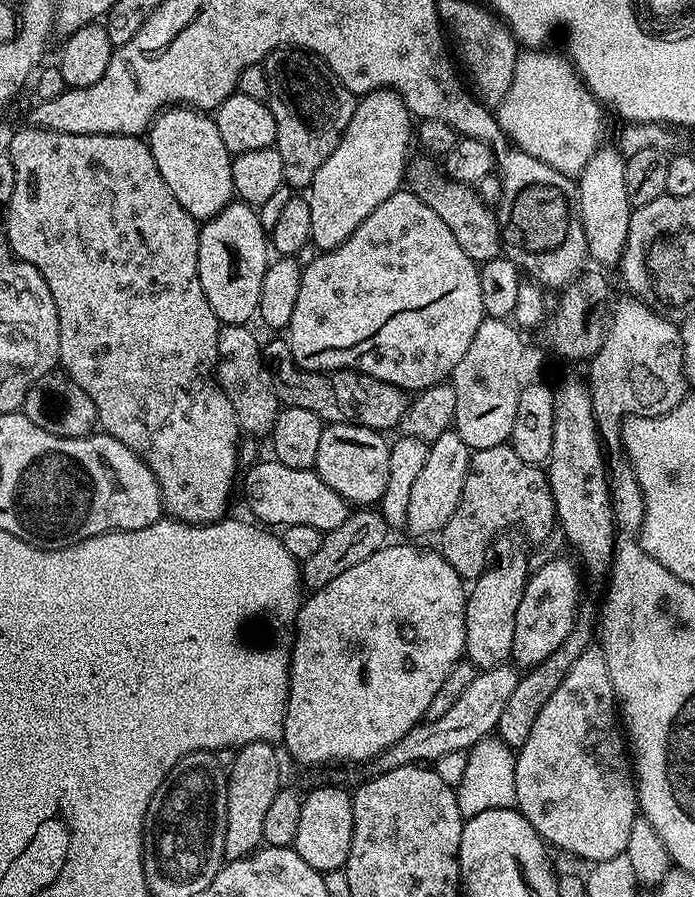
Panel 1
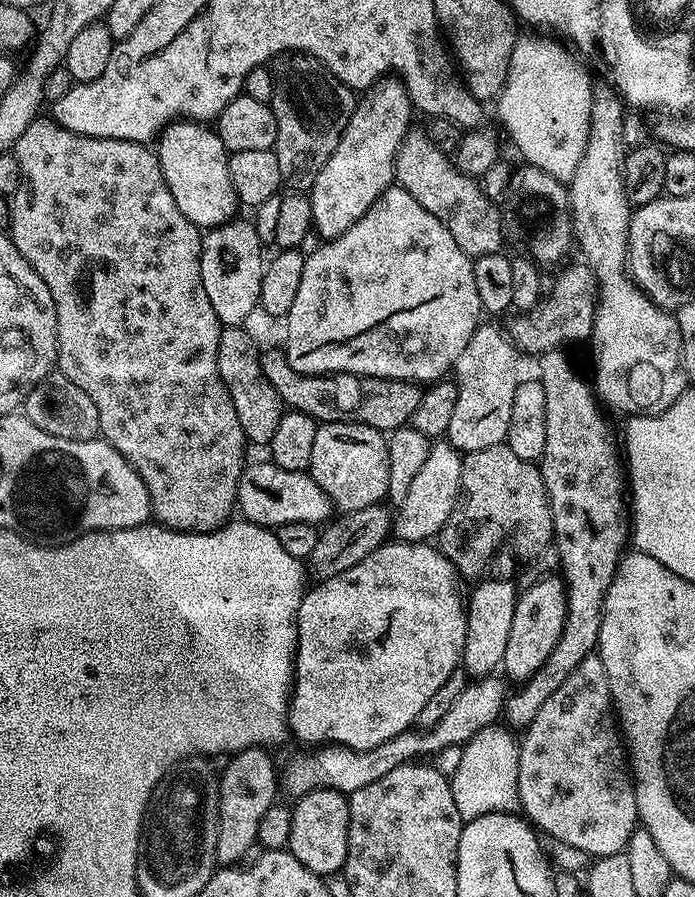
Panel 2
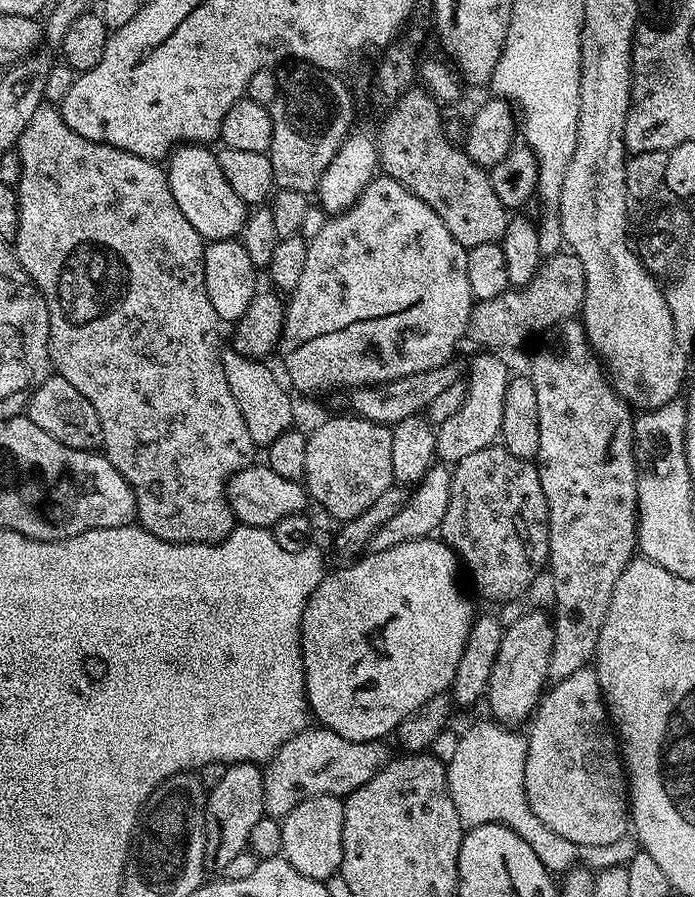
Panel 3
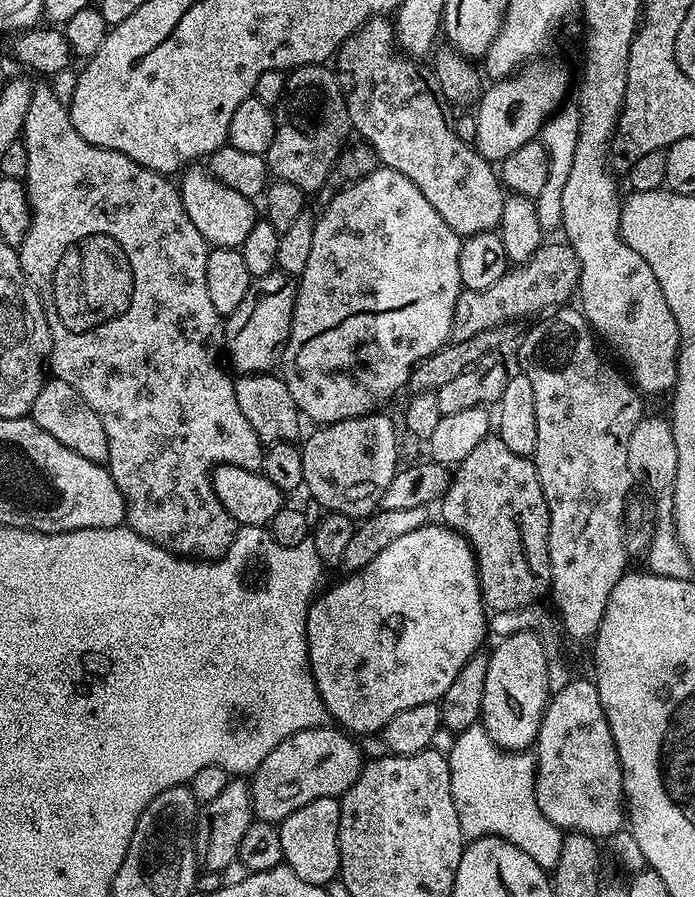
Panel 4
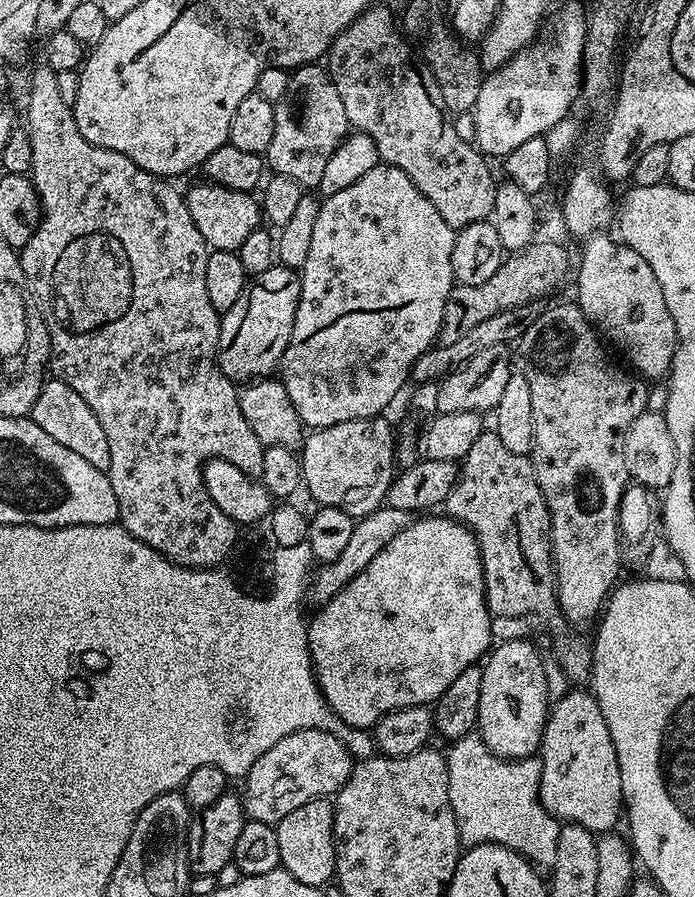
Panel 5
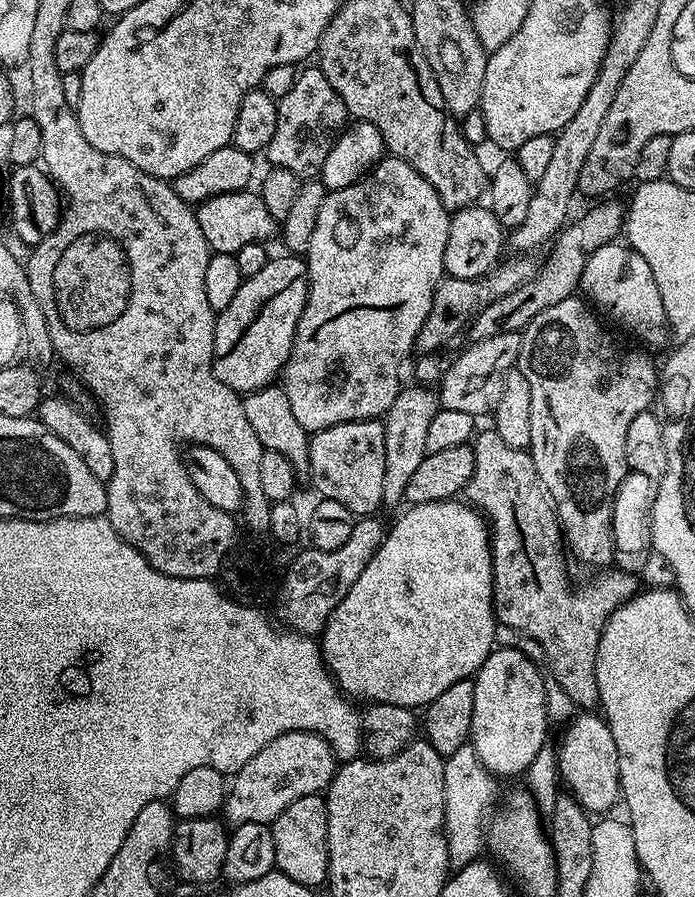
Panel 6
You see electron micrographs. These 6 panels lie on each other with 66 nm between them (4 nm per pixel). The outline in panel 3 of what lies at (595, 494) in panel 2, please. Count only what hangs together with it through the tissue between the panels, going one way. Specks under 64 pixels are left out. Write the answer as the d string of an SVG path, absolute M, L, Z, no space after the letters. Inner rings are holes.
M573 318L557 324L543 337L544 345L532 356L530 378L538 394L538 454L536 469L548 503L548 563L554 576L554 646L548 667L549 681L570 678L574 670L593 663L606 610L618 574L637 555L636 425L628 403L612 389L602 361L590 346L583 323Z

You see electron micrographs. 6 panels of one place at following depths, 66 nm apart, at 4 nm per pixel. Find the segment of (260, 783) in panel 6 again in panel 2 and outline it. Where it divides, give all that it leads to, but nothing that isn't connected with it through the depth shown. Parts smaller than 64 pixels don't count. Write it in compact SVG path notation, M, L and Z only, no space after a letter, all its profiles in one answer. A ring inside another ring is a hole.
M490 675L468 682L462 694L455 699L454 706L450 707L433 728L394 734L394 738L386 738L386 742L381 742L379 746L374 746L370 750L354 750L345 748L342 744L329 743L300 750L304 752L298 753L285 768L283 765L279 773L278 784L283 795L285 792L286 795L292 796L291 798L299 798L319 788L333 788L350 794L354 790L362 790L362 786L370 786L370 782L378 782L378 778L390 774L390 770L398 766L427 757L424 756L427 752L435 754L444 746L454 743L465 745L484 727L495 725L501 719L506 703L505 681L496 679L495 675Z

